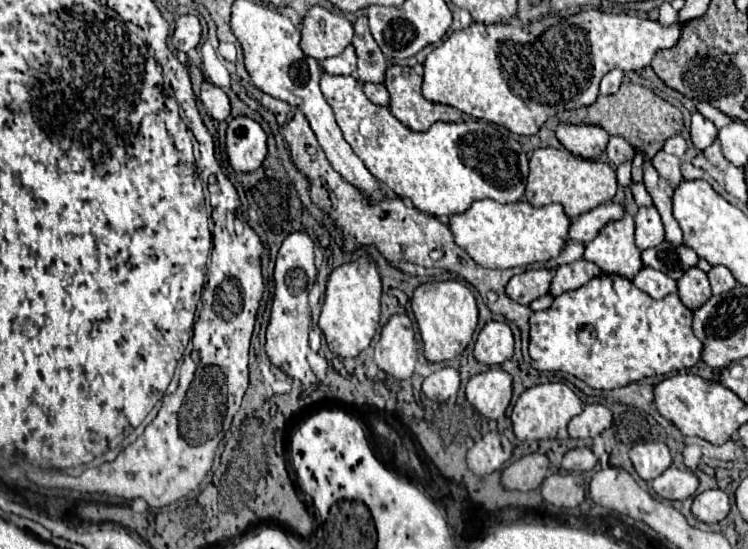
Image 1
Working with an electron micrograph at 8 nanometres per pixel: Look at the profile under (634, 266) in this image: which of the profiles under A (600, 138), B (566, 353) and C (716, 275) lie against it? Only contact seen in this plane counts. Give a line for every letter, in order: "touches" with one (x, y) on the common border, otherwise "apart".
A: apart
B: touches (617, 275)
C: apart

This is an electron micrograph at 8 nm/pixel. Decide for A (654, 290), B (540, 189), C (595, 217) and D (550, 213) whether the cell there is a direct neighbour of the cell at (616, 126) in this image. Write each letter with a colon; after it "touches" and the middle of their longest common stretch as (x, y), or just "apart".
A: apart
B: apart
C: apart
D: apart

